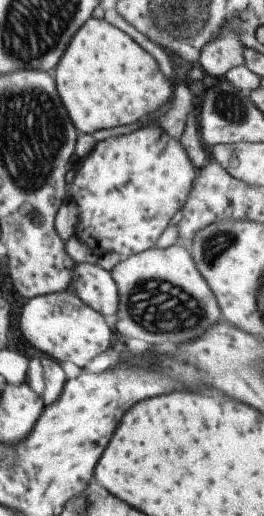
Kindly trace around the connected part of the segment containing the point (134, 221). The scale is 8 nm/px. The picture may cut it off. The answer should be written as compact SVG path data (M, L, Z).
M149 126L138 130L133 130L130 133L122 134L116 137L108 137L92 145L92 150L79 160L79 169L74 173L74 177L67 185L67 197L70 197L77 205L78 218L74 225L74 236L82 241L90 251L97 257L100 257L108 251L118 253L120 259L125 259L130 255L145 251L155 245L155 241L163 229L168 226L173 214L184 205L187 191L189 191L192 180L196 175L196 169L188 156L188 153L183 149L180 141L170 136L167 136L159 126Z

